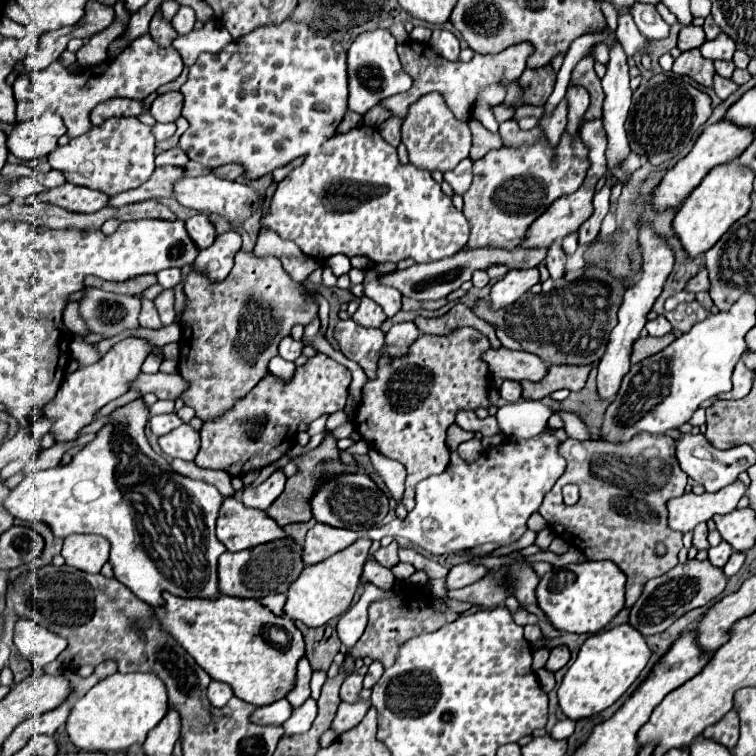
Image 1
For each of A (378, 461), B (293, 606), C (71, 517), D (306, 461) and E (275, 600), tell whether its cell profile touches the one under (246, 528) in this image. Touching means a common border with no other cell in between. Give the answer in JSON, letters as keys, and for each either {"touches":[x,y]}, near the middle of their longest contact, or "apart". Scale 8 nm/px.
{"A":"apart","B":"apart","C":{"touches":[215,524]},"D":{"touches":[272,519]},"E":"apart"}

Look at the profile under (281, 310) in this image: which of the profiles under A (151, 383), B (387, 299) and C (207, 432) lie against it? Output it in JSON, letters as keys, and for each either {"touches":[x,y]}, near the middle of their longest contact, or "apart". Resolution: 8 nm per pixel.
{"A":{"touches":[185,381]},"B":"apart","C":{"touches":[237,400]}}

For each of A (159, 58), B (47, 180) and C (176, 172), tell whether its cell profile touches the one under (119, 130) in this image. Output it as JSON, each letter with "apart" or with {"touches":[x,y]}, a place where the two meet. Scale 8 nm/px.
{"A":{"touches":[82,133]},"B":{"touches":[60,171]},"C":{"touches":[135,187]}}

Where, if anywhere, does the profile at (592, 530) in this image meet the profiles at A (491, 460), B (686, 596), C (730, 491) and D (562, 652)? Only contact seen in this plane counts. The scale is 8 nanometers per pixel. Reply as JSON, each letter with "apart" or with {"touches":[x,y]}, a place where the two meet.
{"A":{"touches":[559,476]},"B":{"touches":[652,579]},"C":{"touches":[667,514]},"D":"apart"}

